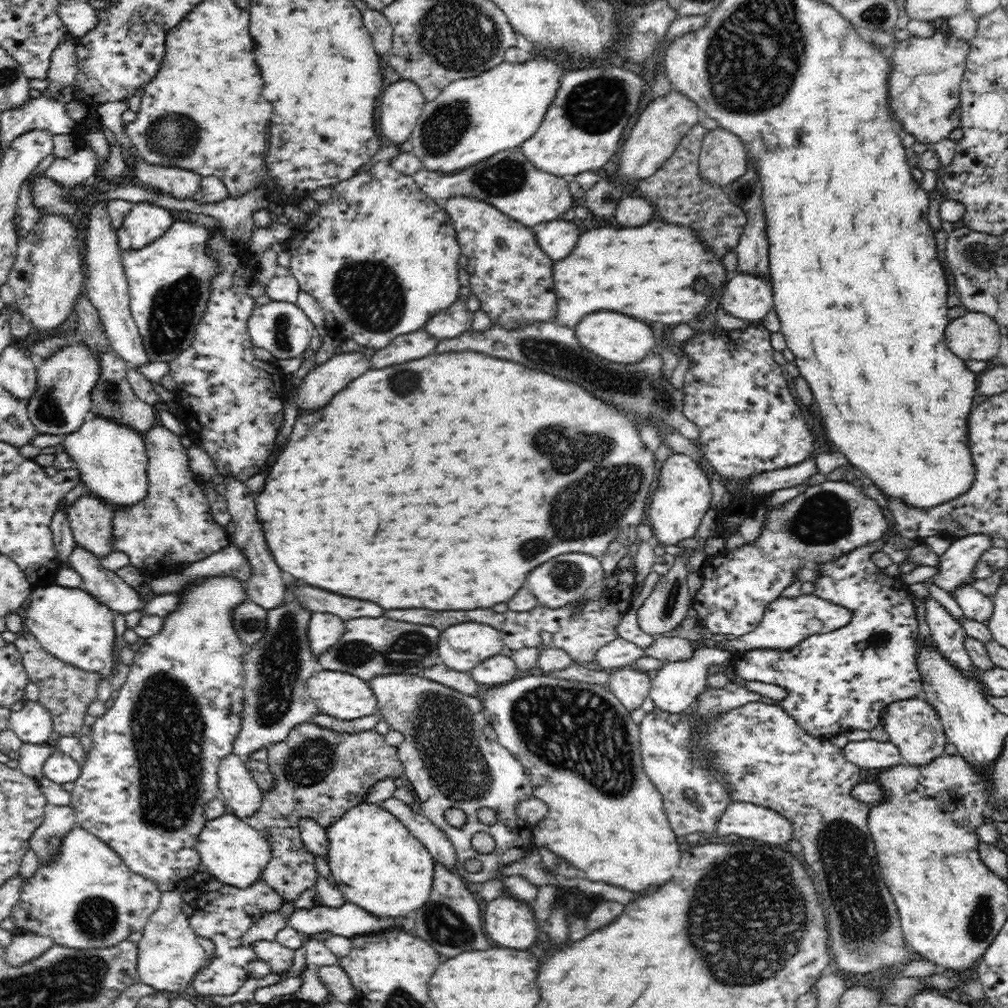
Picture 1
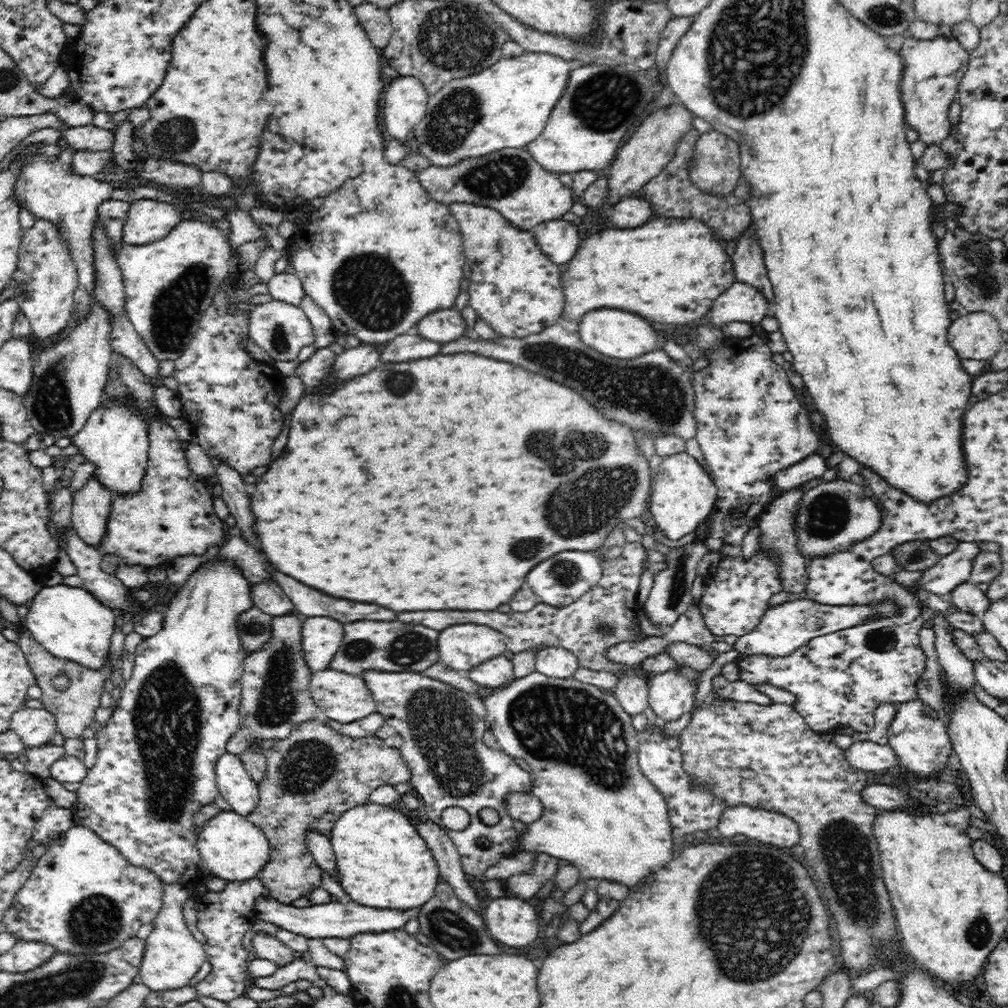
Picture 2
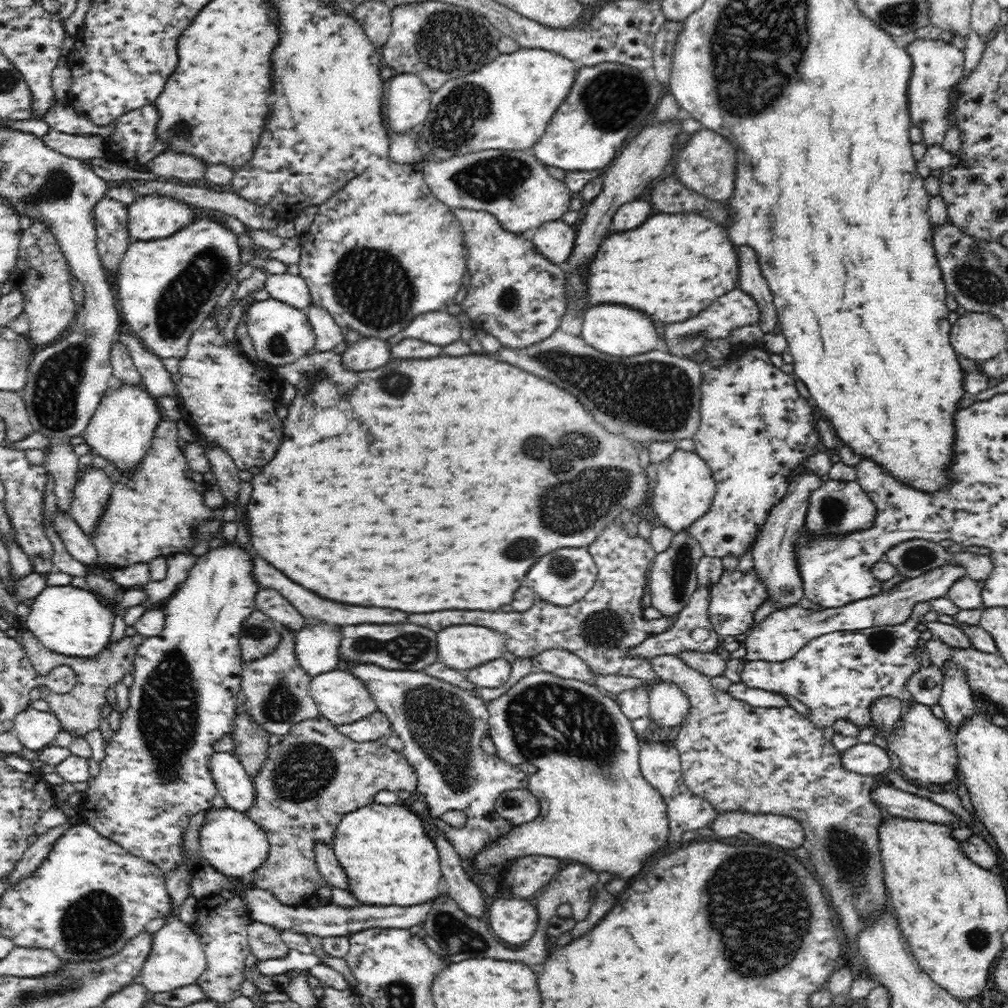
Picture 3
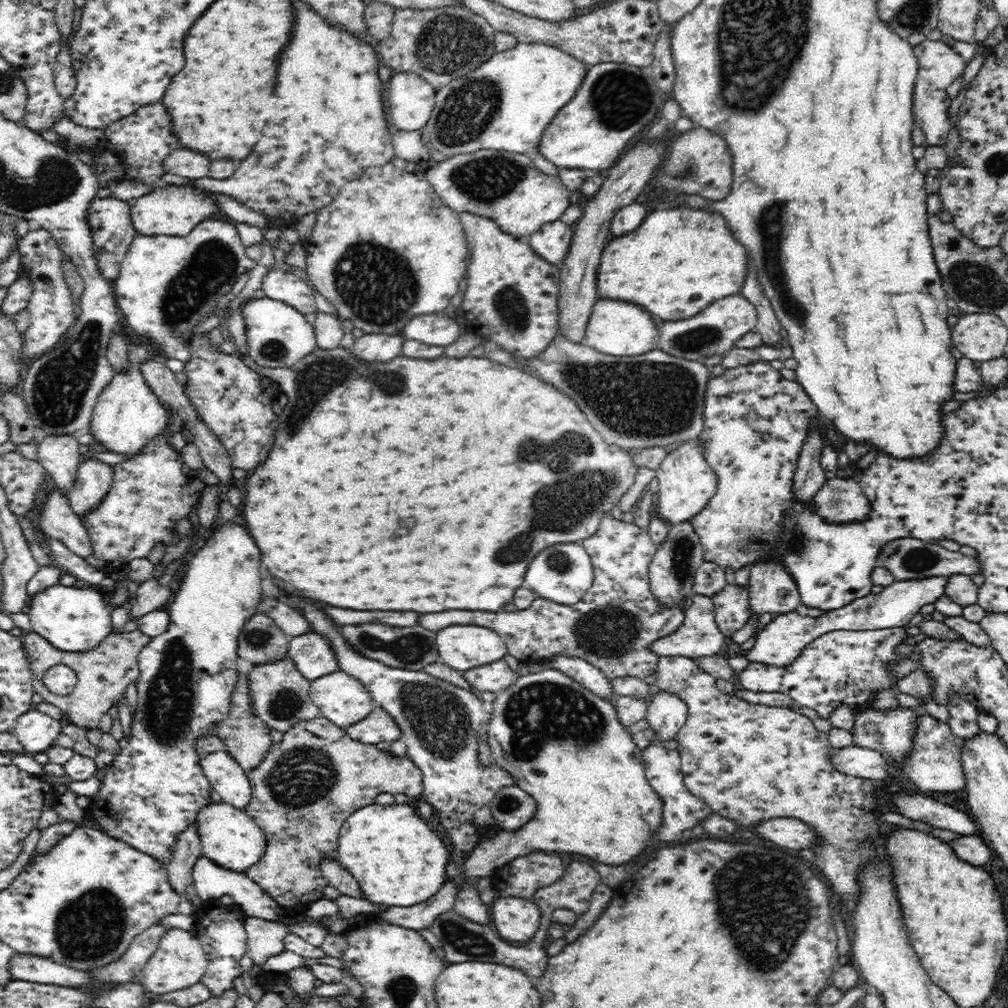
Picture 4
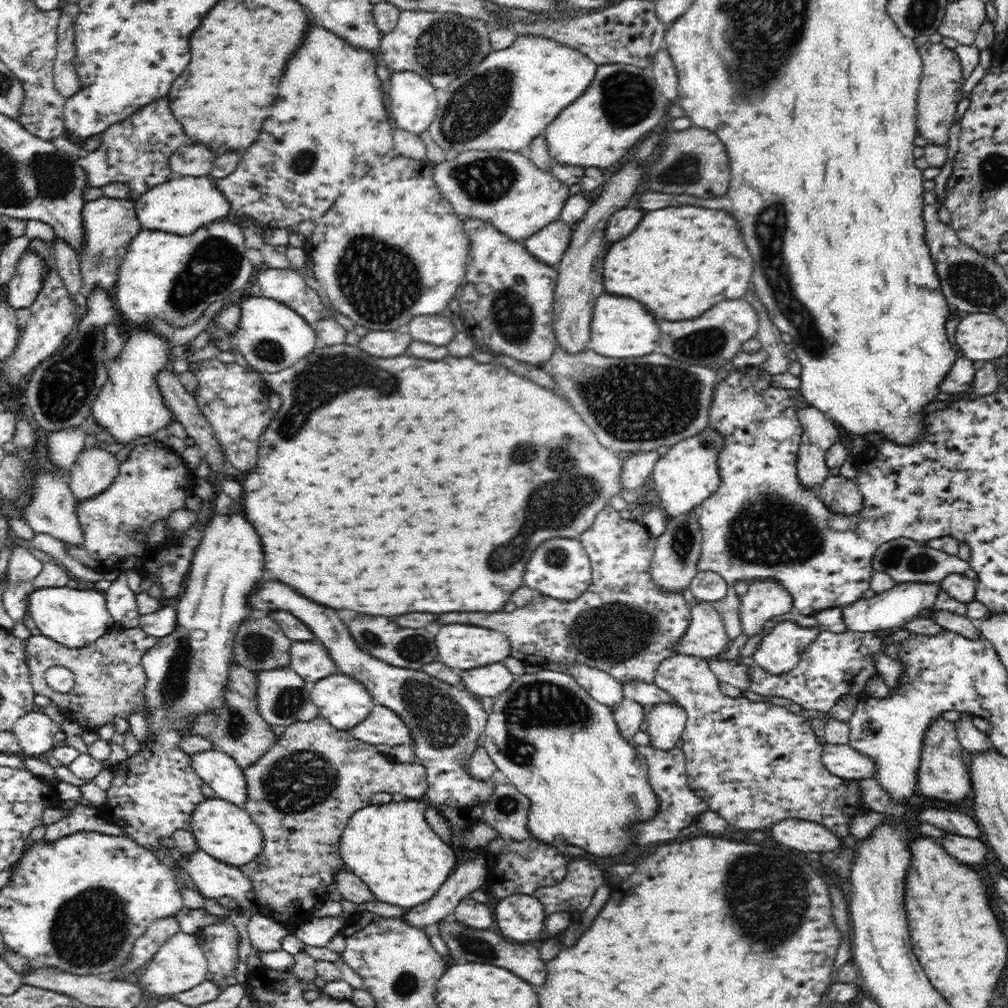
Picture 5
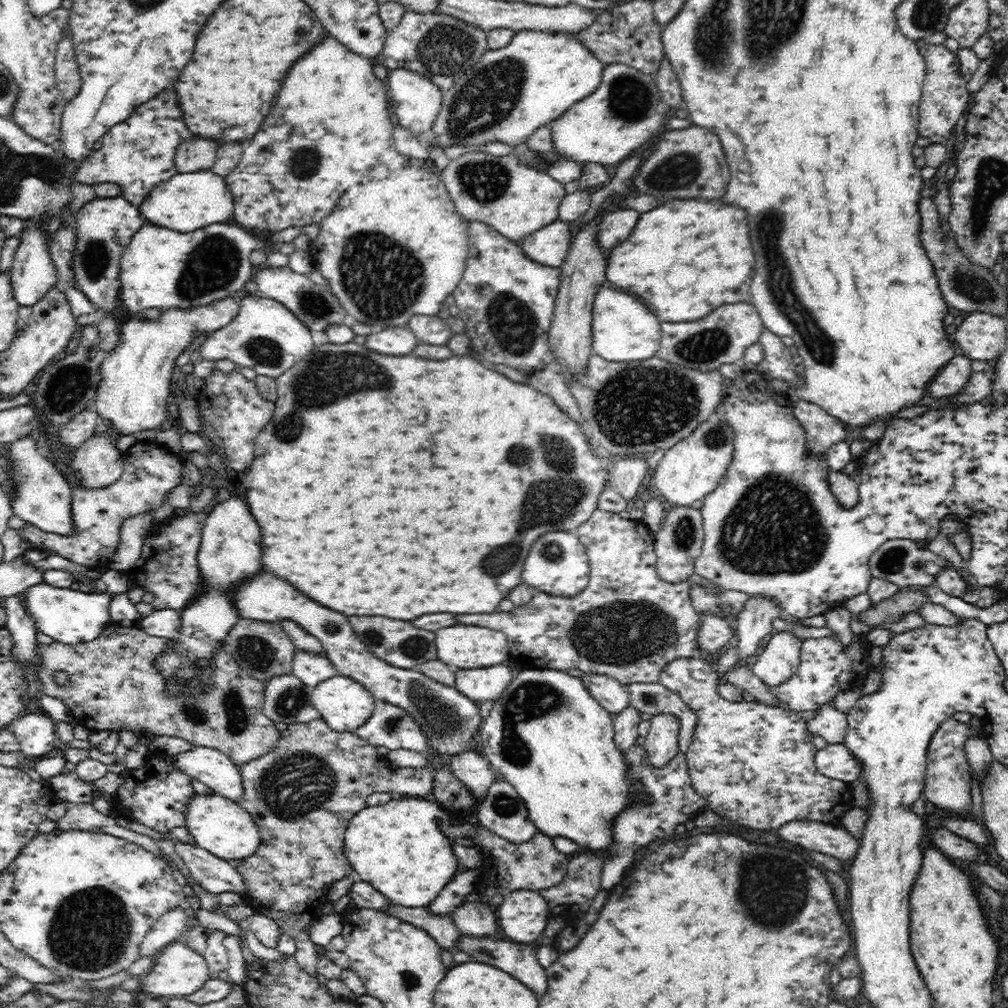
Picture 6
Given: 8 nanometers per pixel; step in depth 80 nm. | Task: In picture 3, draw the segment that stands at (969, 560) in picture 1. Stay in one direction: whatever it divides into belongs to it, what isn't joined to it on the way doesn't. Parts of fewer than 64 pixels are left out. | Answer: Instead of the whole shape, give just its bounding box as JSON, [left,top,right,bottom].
[745,565,966,662]

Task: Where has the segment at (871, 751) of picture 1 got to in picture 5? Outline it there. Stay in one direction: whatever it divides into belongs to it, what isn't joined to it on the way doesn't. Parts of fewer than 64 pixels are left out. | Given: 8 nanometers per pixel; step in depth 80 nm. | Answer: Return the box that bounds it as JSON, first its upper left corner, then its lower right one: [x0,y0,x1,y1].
[822,743,875,779]

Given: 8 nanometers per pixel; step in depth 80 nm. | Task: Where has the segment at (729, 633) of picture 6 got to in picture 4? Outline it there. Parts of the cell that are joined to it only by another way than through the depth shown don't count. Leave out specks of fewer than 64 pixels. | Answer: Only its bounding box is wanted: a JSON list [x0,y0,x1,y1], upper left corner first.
[652,595,727,659]

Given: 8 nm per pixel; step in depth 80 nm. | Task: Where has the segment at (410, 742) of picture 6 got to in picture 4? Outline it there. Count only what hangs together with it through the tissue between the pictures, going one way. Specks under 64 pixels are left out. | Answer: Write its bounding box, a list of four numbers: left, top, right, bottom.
[345,706,403,745]

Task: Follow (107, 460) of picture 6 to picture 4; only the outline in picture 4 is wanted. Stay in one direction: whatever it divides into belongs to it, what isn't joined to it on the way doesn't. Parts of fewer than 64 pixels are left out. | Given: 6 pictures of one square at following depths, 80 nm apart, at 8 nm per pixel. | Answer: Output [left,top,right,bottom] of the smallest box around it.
[68,455,114,517]

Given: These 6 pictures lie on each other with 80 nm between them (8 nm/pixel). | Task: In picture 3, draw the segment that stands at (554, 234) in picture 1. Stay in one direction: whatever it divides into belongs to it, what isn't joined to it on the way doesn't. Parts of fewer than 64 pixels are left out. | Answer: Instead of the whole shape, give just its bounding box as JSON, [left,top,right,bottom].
[532,219,576,265]

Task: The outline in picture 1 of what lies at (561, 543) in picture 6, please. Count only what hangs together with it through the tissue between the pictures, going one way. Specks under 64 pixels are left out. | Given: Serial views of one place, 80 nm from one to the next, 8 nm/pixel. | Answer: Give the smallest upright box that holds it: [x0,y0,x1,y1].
[526,553,604,608]

